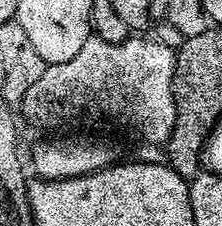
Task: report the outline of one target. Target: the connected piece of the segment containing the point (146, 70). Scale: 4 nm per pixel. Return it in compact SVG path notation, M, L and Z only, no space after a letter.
M97 36L84 40L84 48L64 64L47 65L46 71L24 92L20 109L34 126L42 130L62 130L65 126L90 126L93 122L111 122L139 134L146 142L164 144L176 124L176 104L172 96L175 51L153 37L129 36L120 43L109 43Z

